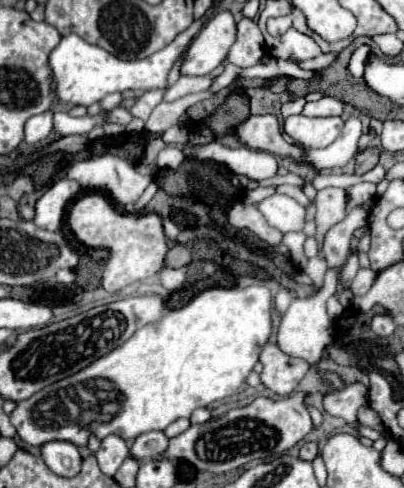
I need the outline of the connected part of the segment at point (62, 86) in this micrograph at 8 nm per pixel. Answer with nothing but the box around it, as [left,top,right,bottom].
[50,20,204,106]

